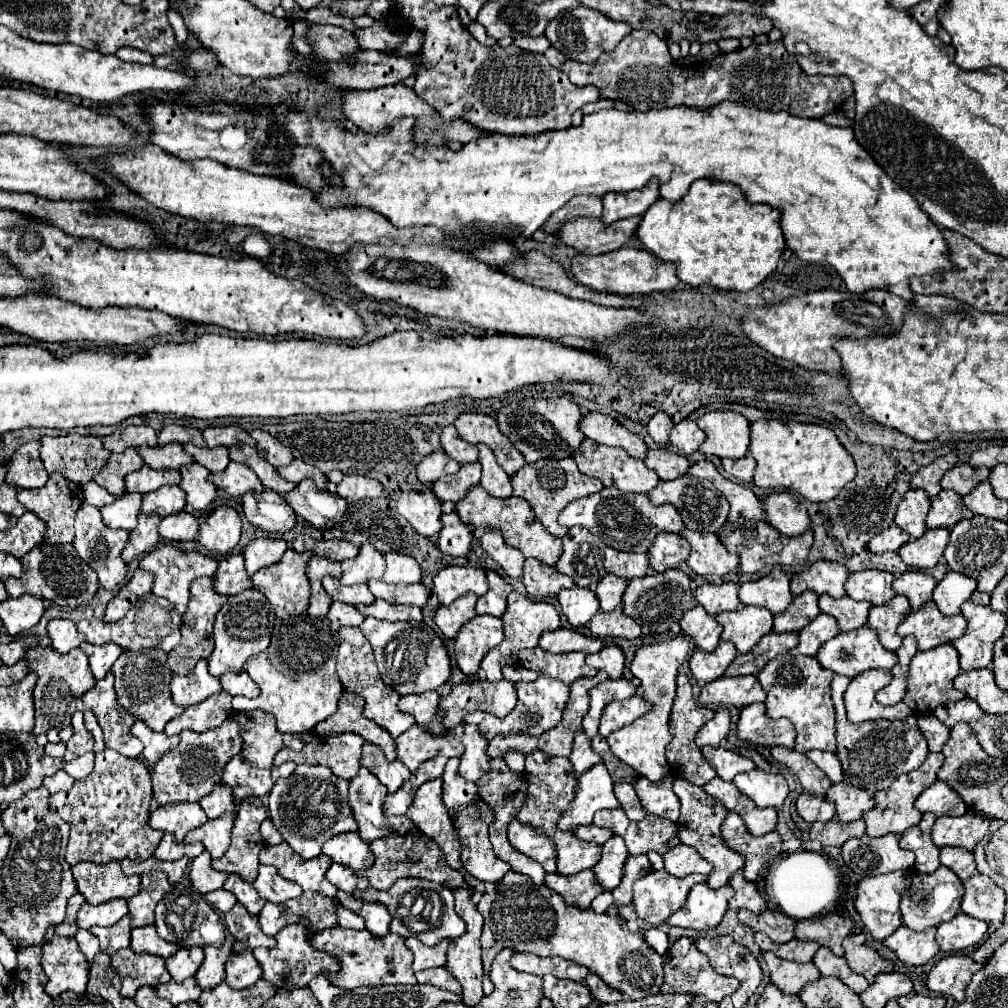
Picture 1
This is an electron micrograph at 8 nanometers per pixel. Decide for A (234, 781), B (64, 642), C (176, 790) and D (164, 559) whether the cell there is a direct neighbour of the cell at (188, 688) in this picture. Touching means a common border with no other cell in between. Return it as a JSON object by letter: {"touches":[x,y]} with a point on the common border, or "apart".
{"A":"apart","B":"apart","C":"apart","D":"apart"}

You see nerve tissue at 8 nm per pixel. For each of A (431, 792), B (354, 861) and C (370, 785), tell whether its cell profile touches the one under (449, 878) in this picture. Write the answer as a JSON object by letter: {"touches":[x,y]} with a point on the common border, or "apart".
{"A":{"touches":[441,850]},"B":{"touches":[373,856]},"C":{"touches":[389,835]}}

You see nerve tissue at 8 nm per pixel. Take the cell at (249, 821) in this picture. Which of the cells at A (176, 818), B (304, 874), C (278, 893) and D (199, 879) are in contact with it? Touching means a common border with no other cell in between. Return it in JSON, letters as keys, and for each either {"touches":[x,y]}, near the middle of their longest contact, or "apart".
{"A":"apart","B":{"touches":[259,853]},"C":{"touches":[257,873]},"D":{"touches":[217,870]}}

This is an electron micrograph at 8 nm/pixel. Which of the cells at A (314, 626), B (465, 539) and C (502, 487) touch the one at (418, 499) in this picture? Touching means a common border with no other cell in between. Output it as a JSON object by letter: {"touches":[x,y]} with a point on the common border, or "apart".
{"A":"apart","B":{"touches":[441,523]},"C":"apart"}

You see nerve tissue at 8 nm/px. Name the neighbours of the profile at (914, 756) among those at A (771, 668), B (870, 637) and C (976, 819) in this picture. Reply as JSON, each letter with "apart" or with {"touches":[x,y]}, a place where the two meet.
{"A":{"touches":[834,713]},"B":{"touches":[844,675]},"C":"apart"}

